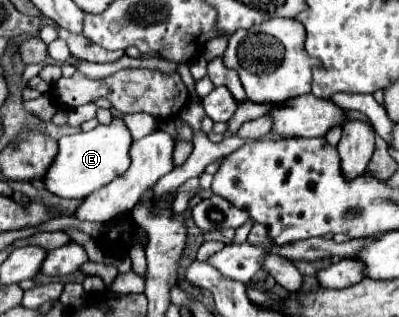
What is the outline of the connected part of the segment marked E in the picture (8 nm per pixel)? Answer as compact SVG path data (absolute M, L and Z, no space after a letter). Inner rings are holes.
M114 117L110 125L98 125L88 133L82 131L76 135L60 137L58 155L52 161L50 169L46 171L46 177L42 177L44 189L64 199L84 199L86 195L102 189L114 177L122 175L128 169L130 145L132 145L130 131L118 117Z

